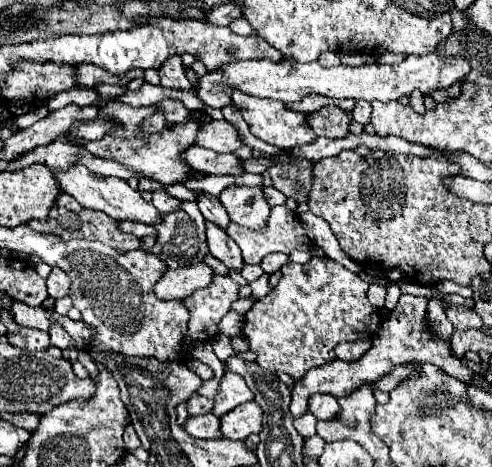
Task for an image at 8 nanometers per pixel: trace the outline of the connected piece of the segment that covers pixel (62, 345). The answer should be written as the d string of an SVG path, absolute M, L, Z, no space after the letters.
M53 323L47 333L49 333L49 337L51 337L51 345L55 345L55 347L59 347L59 349L67 349L67 347L69 347L71 337L69 337L69 333L67 333L61 325Z

